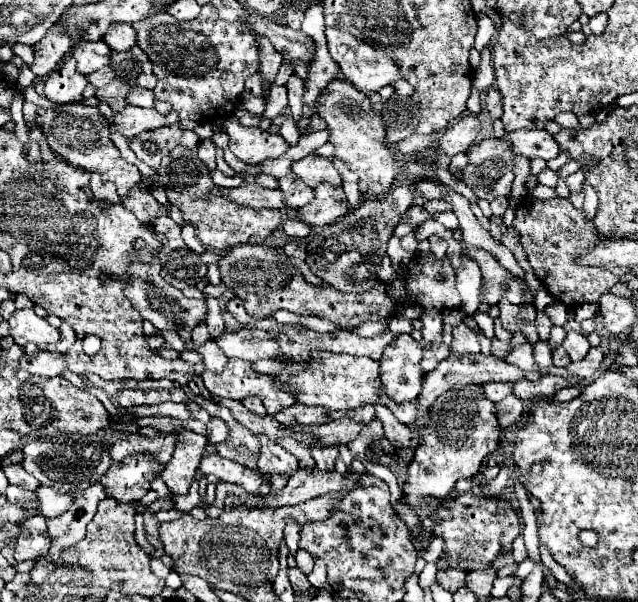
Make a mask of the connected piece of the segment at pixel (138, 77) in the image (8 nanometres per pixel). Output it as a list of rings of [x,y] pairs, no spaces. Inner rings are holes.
[[[132,46],[126,52],[112,50],[110,66],[116,72],[116,76],[120,80],[124,80],[128,86],[142,86],[142,88],[150,88],[150,90],[156,86],[152,62],[140,46]]]

